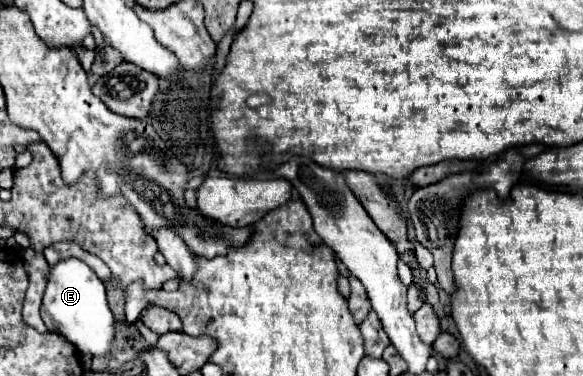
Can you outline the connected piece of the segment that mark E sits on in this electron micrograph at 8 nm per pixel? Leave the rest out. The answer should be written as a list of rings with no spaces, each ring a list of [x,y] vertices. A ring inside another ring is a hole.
[[[77,258],[61,260],[51,268],[41,306],[41,318],[51,332],[59,332],[81,354],[89,354],[91,358],[107,356],[115,344],[115,318],[107,304],[105,286],[99,276]]]

